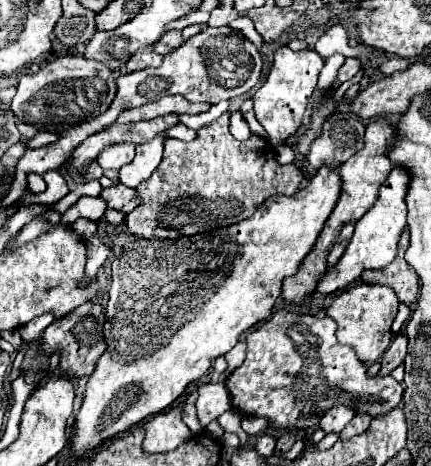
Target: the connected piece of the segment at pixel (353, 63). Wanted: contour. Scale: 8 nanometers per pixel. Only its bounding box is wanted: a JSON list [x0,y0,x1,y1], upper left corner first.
[334,57,362,87]

